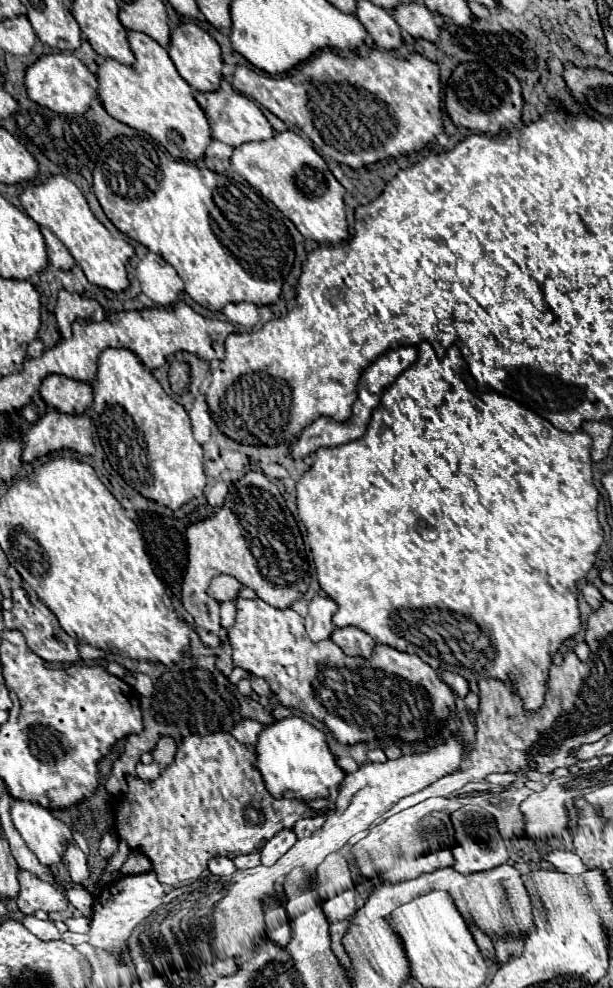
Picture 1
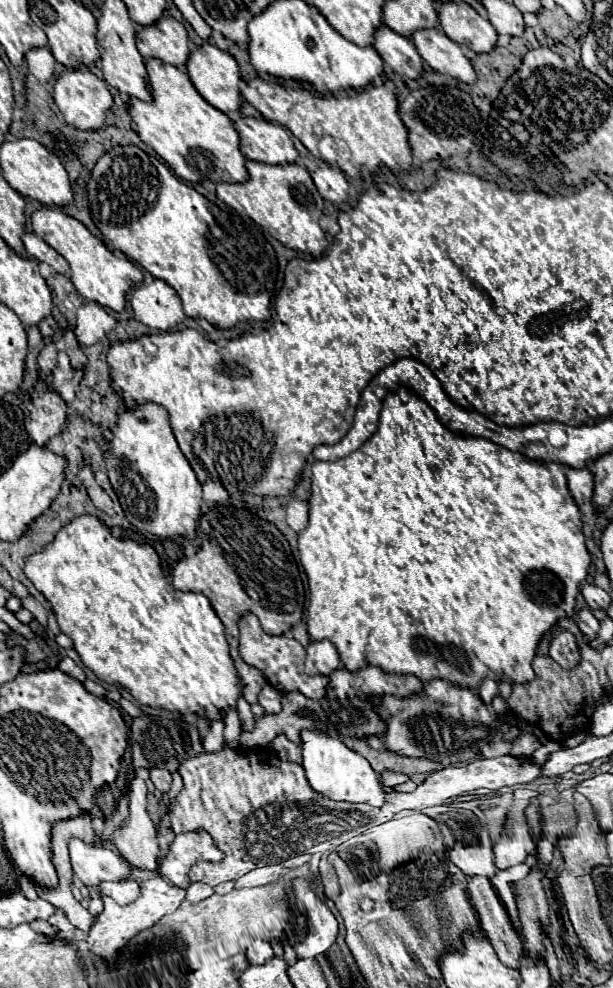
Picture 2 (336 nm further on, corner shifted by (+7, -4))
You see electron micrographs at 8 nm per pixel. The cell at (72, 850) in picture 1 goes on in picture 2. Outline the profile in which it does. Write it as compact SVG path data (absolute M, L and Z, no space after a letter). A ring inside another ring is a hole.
M132 880L102 882L102 884L98 884L98 888L100 888L100 894L102 894L102 896L114 898L118 904L130 904L130 902L136 900L136 896L140 894L138 882L132 882Z

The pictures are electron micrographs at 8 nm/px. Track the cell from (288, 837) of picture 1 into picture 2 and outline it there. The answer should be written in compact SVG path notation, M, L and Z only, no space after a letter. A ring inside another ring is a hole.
M270 864L270 866L262 866L262 868L254 868L250 870L248 874L240 876L236 880L236 888L242 888L242 886L262 886L262 884L268 884L272 880L276 880L278 876L282 876L282 864Z

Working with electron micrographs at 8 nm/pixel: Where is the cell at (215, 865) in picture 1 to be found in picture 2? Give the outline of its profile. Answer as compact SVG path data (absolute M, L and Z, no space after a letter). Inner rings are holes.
M194 882L194 884L188 886L186 892L188 892L188 894L186 894L186 900L190 900L192 904L196 904L196 902L212 896L212 894L214 894L214 888L208 886L208 884L204 884L204 882Z

